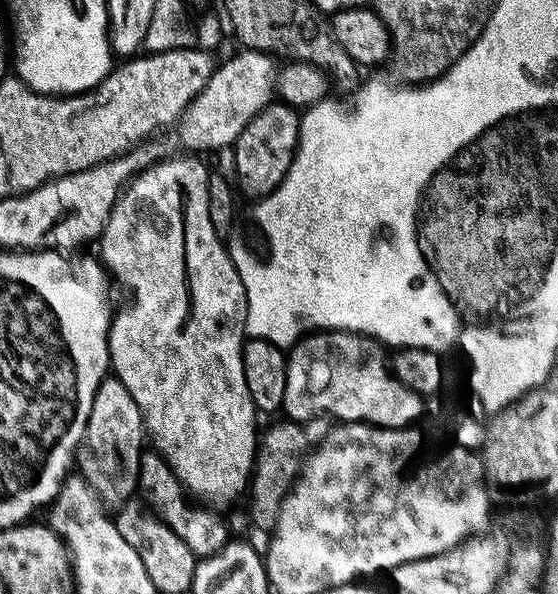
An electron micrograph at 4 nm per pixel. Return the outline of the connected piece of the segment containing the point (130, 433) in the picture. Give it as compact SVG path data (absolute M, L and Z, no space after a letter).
M105 376L94 395L94 407L90 411L86 434L88 458L84 461L85 471L83 470L88 484L101 498L128 499L137 492L140 483L140 464L146 452L144 441L146 445L146 430L142 415L138 411L138 403L134 403L130 391L126 391L126 387L117 377Z

